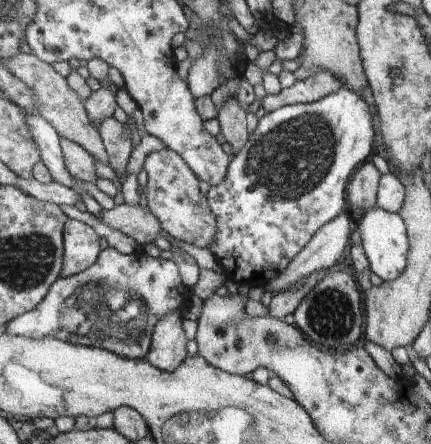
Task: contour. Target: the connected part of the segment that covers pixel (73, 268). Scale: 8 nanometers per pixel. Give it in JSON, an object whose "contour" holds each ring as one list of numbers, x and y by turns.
{"contour":[[68,219,63,230,64,260,62,276,68,277,86,270,99,258,100,240,88,224]]}

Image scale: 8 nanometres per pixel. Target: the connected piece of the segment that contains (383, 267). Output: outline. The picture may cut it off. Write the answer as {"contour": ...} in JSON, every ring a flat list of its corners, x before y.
{"contour":[[378,206,367,211,358,221,361,244,365,250,371,271,380,276,384,282,397,279,406,268,409,240,404,219,399,213,391,213]]}

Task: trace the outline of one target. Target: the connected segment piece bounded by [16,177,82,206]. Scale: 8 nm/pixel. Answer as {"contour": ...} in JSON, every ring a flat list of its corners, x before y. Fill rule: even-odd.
{"contour":[[18,177,16,187,24,191,26,195,36,198,36,200,51,202,60,206,62,204,74,206,74,204,82,201,82,196,80,196,78,189,75,190,67,186,62,186,55,180,50,182,50,184,44,184,38,182,34,177,28,178,28,180]]}

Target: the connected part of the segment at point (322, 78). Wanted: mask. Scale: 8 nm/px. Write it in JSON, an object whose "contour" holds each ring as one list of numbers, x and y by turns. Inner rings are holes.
{"contour":[[318,70,314,76,306,78,306,80,297,80,289,88,284,88,280,94,267,94,260,99,261,112,269,113,284,105,311,103,326,98,328,94,334,94,342,88,342,82,326,72,326,70]]}

